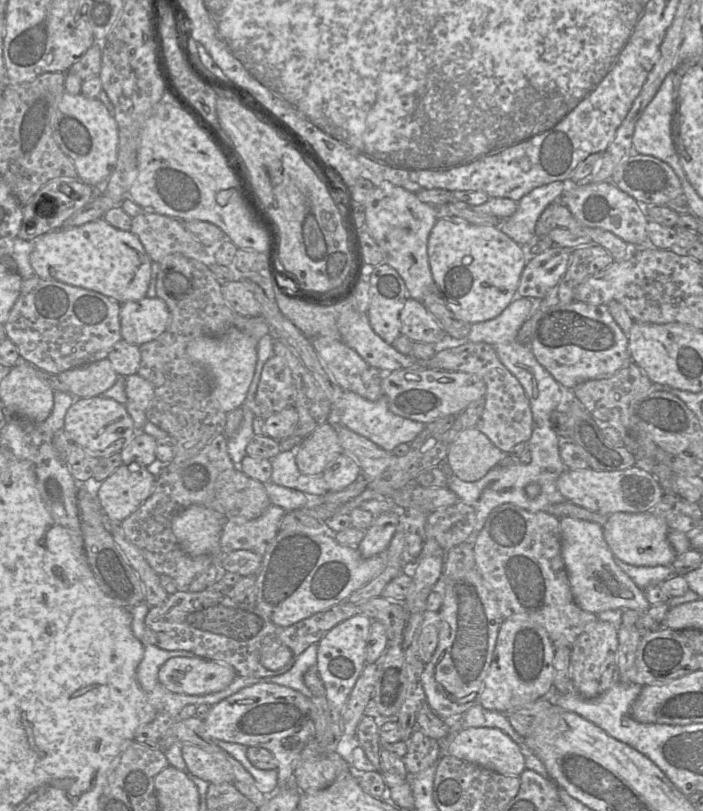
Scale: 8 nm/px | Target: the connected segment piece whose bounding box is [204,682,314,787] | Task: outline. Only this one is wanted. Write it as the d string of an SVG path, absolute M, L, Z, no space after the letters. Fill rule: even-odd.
M271 682L247 686L211 706L204 720L205 731L212 739L266 748L275 756L278 787L292 783L300 754L314 737L311 700L299 691Z

